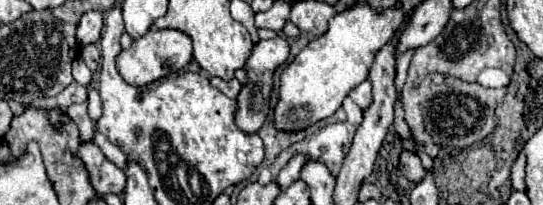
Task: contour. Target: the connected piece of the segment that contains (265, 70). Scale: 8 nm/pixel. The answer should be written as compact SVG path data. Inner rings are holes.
M276 36L272 40L260 40L258 44L254 44L252 54L246 62L246 72L248 72L248 82L240 88L240 94L236 98L238 102L238 110L236 110L236 124L240 126L240 130L244 130L246 134L256 134L260 130L260 126L264 124L266 116L268 116L268 106L270 106L270 94L272 94L272 76L274 70L278 66L282 66L288 60L290 48L284 36Z

